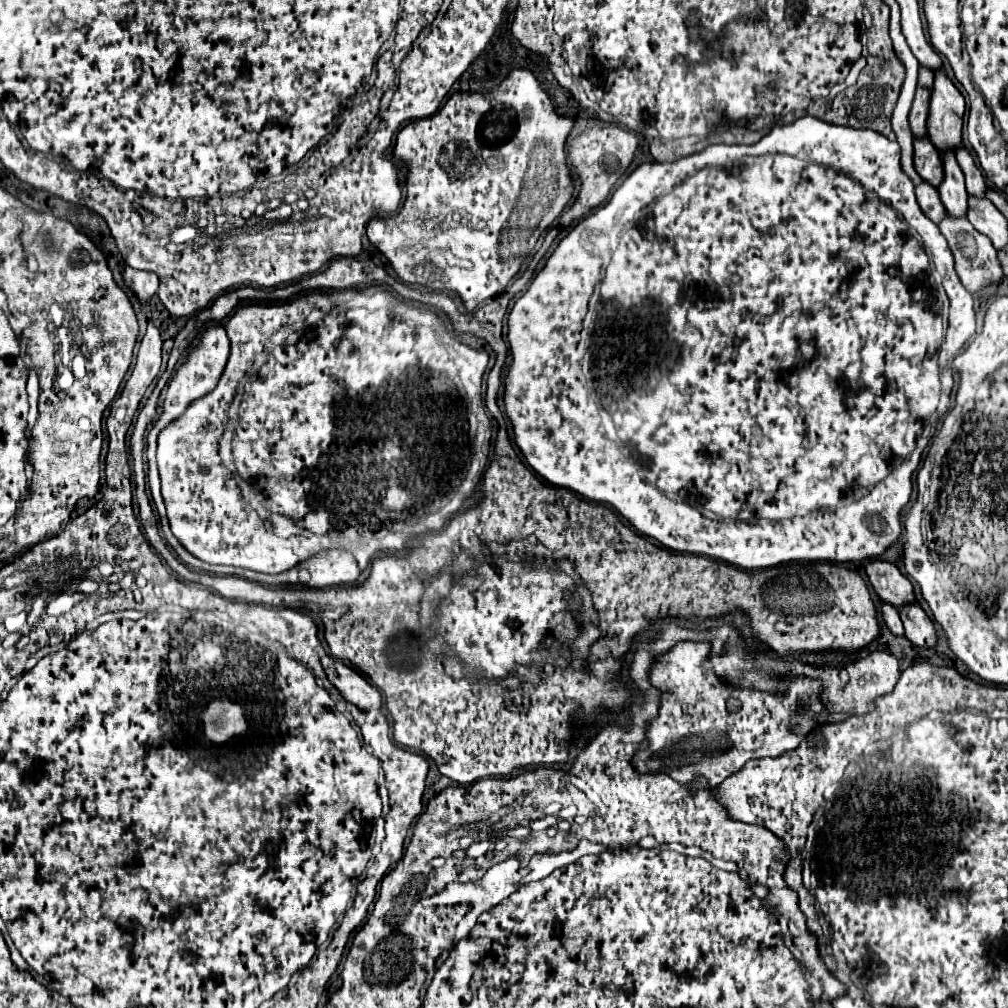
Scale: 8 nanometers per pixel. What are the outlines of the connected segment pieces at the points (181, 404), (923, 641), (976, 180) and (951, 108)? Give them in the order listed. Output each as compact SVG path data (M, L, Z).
M214 324L210 328L206 328L202 332L202 336L198 338L198 342L194 344L188 360L178 368L176 376L172 378L172 382L168 384L168 390L166 390L166 400L164 400L164 412L162 416L156 420L154 428L150 430L148 434L148 448L146 448L146 456L148 456L148 478L158 478L158 468L156 468L156 440L158 440L158 434L170 424L174 422L178 416L182 416L186 412L186 408L190 406L190 402L210 394L210 390L214 390L214 386L218 384L218 378L222 376L222 370L228 362L228 356L230 356L230 340L226 336L226 330L224 326L220 324Z
M910 604L900 608L900 616L906 628L906 638L920 648L934 648L938 642L936 628L926 612L918 604Z
M958 148L956 150L956 160L958 160L958 166L962 168L962 172L966 176L968 194L976 196L976 198L984 198L986 196L986 182L984 182L984 176L982 176L980 168L974 164L970 152L966 148Z
M938 70L930 100L928 138L940 152L944 152L946 148L954 152L958 146L964 146L962 144L964 110L966 110L964 96L946 78L946 74Z

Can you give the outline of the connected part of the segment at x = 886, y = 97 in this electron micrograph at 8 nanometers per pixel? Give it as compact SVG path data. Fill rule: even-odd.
M868 32L868 54L866 54L866 66L860 72L860 76L854 86L846 88L840 96L834 96L834 110L838 110L838 124L846 124L852 128L870 128L880 134L884 134L890 140L896 140L892 126L890 126L890 114L894 110L894 102L898 100L898 90L904 82L904 66L896 56L890 56L890 48L884 46L884 42L892 42L888 32Z

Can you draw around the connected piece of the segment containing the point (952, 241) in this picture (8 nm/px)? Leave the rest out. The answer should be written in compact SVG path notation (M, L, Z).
M946 216L940 222L938 228L944 234L944 238L948 240L948 246L952 250L952 254L954 254L954 260L956 260L956 272L958 272L964 288L970 294L982 292L986 286L990 286L994 282L1000 282L1004 278L1004 272L1002 272L1002 266L998 262L998 256L996 256L996 250L994 250L992 242L986 236L982 236L980 232L976 232L974 226L966 218Z

